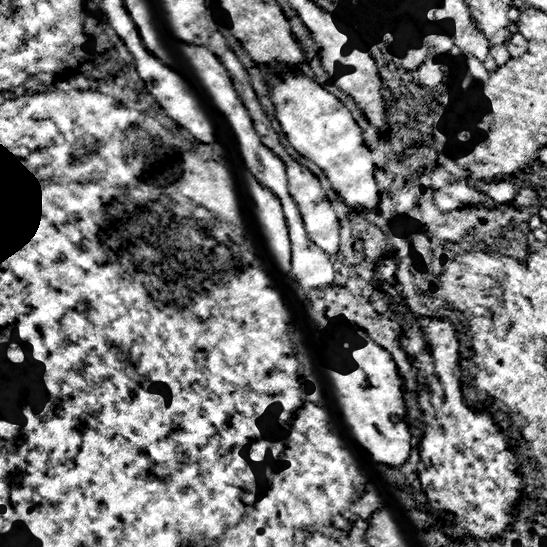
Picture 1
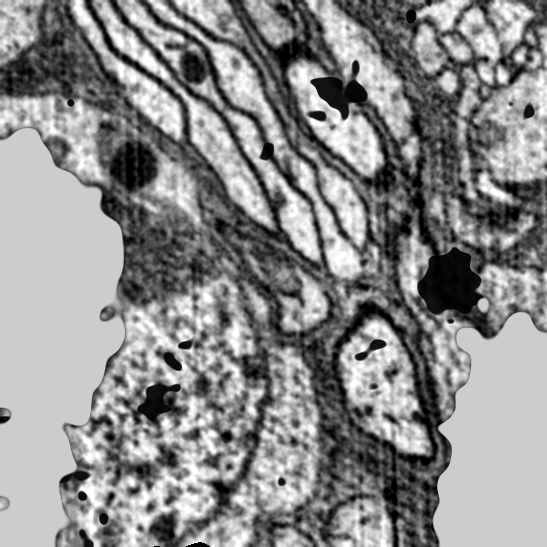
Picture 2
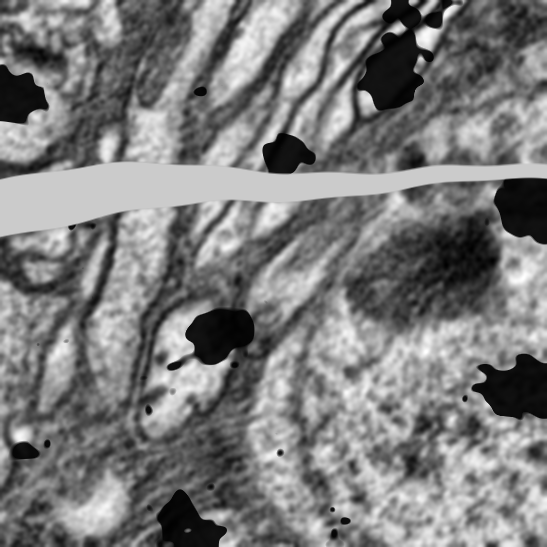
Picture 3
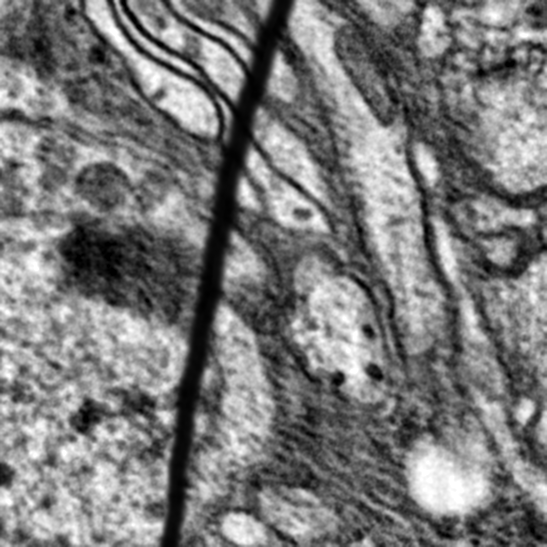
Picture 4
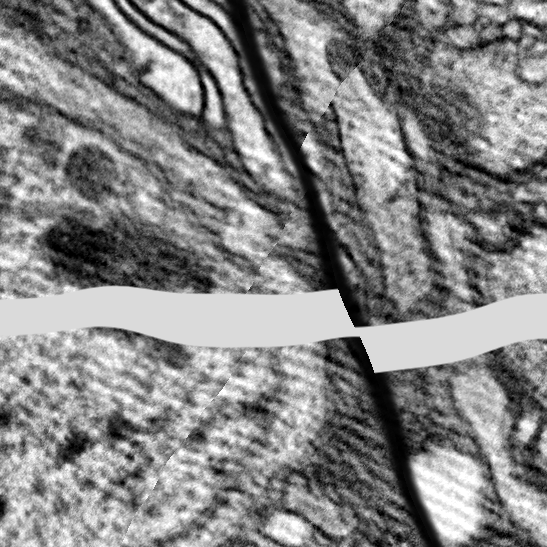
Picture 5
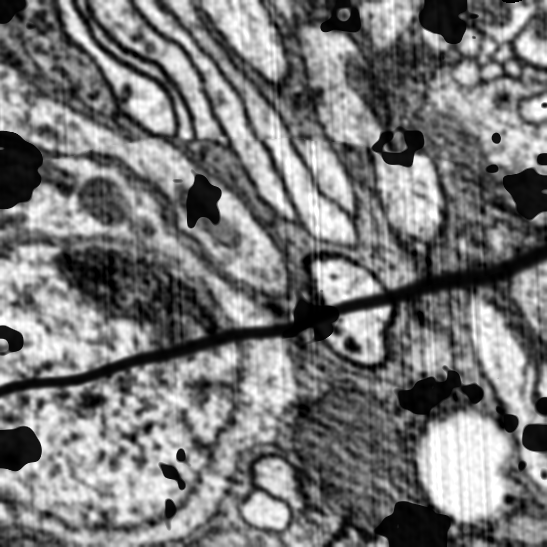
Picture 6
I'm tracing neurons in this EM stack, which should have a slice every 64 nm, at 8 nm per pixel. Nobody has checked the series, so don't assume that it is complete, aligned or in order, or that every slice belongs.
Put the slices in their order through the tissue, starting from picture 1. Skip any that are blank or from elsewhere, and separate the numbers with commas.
1, 2, 3, 4, 5, 6

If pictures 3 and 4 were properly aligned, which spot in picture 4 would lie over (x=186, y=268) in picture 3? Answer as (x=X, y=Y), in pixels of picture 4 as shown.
(x=344, y=244)

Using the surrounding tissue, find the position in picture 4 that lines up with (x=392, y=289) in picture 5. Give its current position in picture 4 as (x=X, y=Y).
(x=400, y=310)

